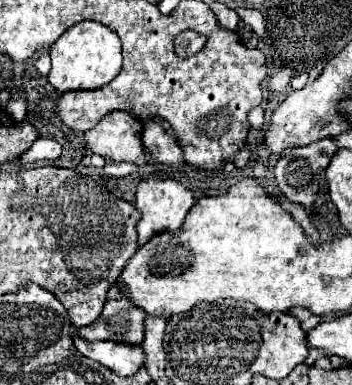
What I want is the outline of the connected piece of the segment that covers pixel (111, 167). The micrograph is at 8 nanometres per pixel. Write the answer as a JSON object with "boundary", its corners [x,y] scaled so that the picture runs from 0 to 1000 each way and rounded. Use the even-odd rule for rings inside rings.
{"boundary":[[[310,416],[293,434],[290,447],[301,457],[349,460],[389,447],[389,431],[372,426],[372,421],[315,421]]]}

